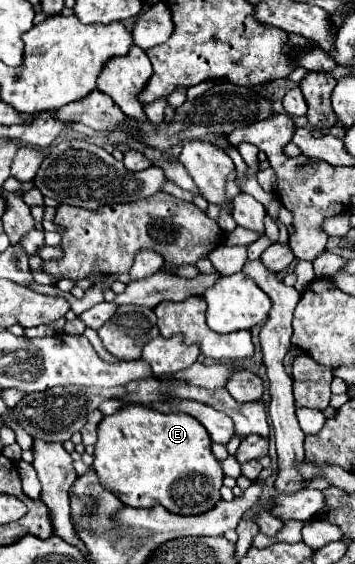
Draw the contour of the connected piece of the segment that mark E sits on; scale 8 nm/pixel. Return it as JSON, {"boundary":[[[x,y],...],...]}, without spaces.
{"boundary":[[[129,404],[129,406],[123,406],[123,410],[117,410],[115,414],[111,416],[105,416],[99,426],[97,426],[97,444],[95,444],[95,462],[93,462],[93,468],[99,476],[99,482],[103,488],[107,488],[109,492],[113,492],[125,506],[131,506],[131,508],[151,508],[155,504],[161,504],[165,506],[169,512],[175,512],[175,514],[201,514],[201,512],[207,512],[211,510],[219,500],[221,500],[221,494],[219,494],[219,488],[221,488],[221,482],[223,482],[223,470],[221,470],[221,464],[219,460],[213,456],[211,452],[211,438],[207,438],[207,430],[203,430],[203,426],[199,422],[195,422],[195,418],[191,418],[189,414],[163,414],[163,412],[157,412],[153,408],[147,408],[147,406],[141,406],[141,404]]]}

